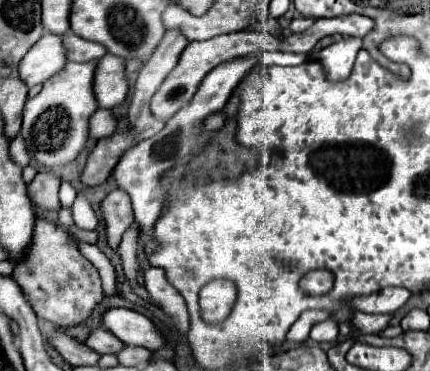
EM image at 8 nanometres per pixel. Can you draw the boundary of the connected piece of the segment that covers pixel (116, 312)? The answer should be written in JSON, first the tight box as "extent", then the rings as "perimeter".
{"extent":[102,307,164,351],"perimeter":[[[114,307],[104,311],[102,327],[106,327],[112,335],[116,335],[126,345],[140,345],[154,351],[164,343],[152,321],[132,309]]]}

